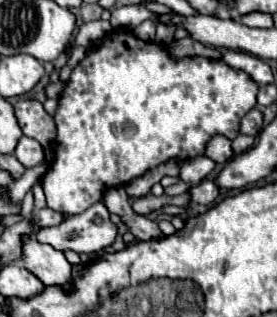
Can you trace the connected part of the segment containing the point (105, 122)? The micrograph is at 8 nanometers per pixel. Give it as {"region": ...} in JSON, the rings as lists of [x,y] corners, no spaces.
{"region":[[[109,33],[95,49],[91,49],[85,59],[73,69],[65,91],[59,97],[59,105],[55,111],[55,125],[57,125],[57,139],[55,139],[55,155],[53,161],[47,169],[47,173],[41,179],[41,185],[45,189],[45,197],[47,197],[47,207],[61,211],[65,215],[77,215],[83,213],[85,209],[89,209],[93,203],[97,203],[101,199],[101,193],[109,187],[123,187],[127,185],[131,179],[141,177],[145,171],[155,169],[157,165],[177,157],[177,159],[193,159],[197,155],[205,153],[205,145],[207,141],[215,135],[221,133],[229,139],[235,139],[239,135],[239,121],[241,117],[253,109],[257,105],[257,83],[253,79],[249,79],[249,75],[241,73],[241,71],[233,71],[231,67],[227,67],[223,61],[213,61],[207,57],[187,57],[187,59],[173,59],[165,47],[155,45],[155,43],[145,43],[141,39],[137,39],[131,33]]]}

